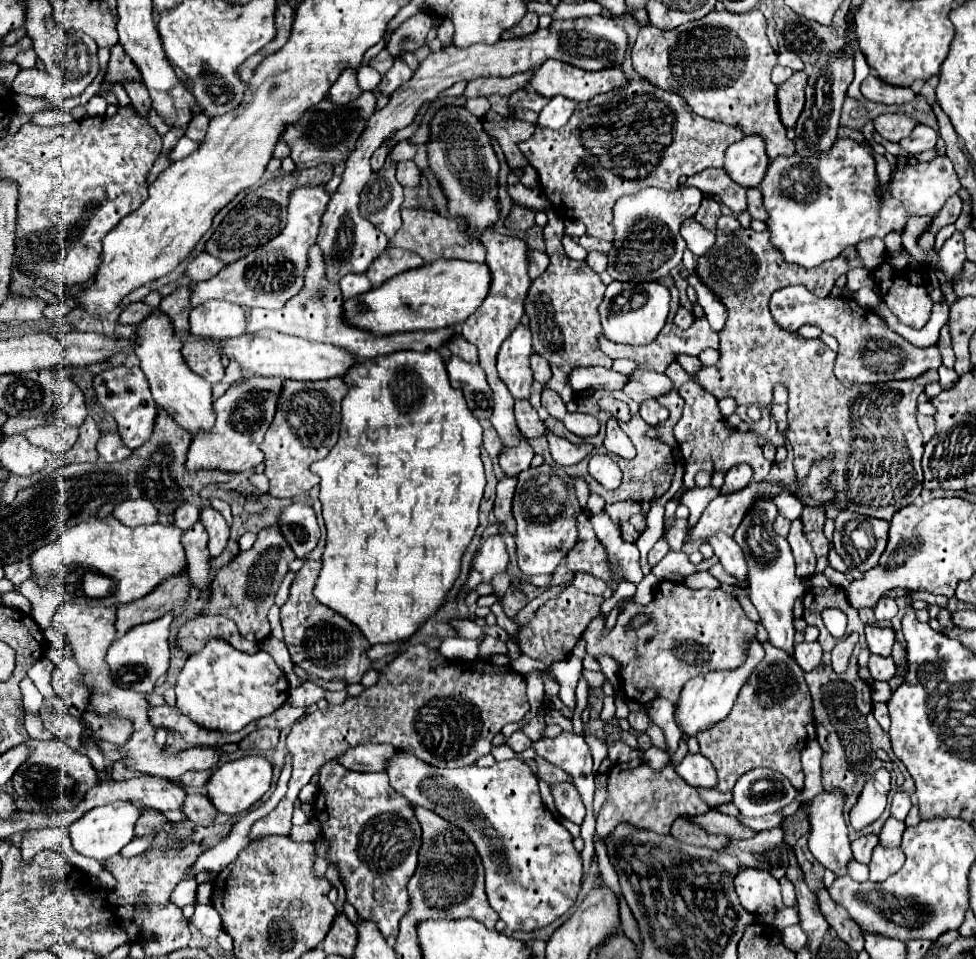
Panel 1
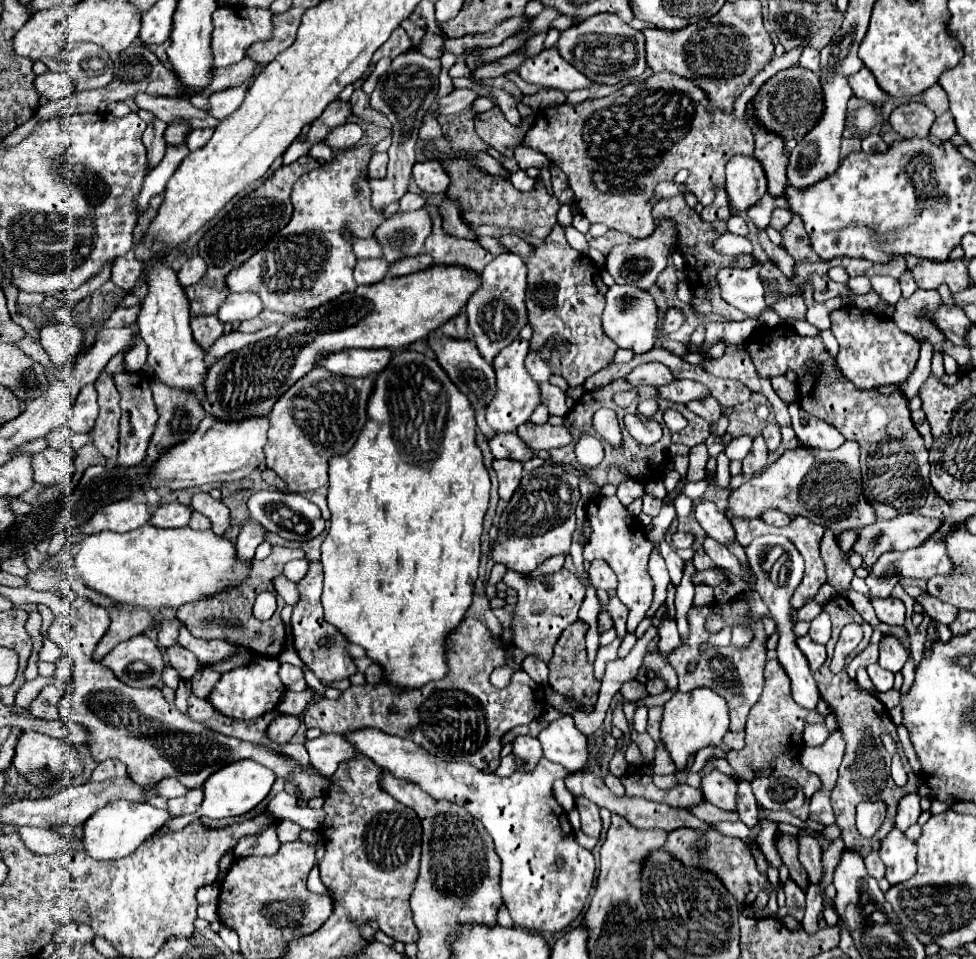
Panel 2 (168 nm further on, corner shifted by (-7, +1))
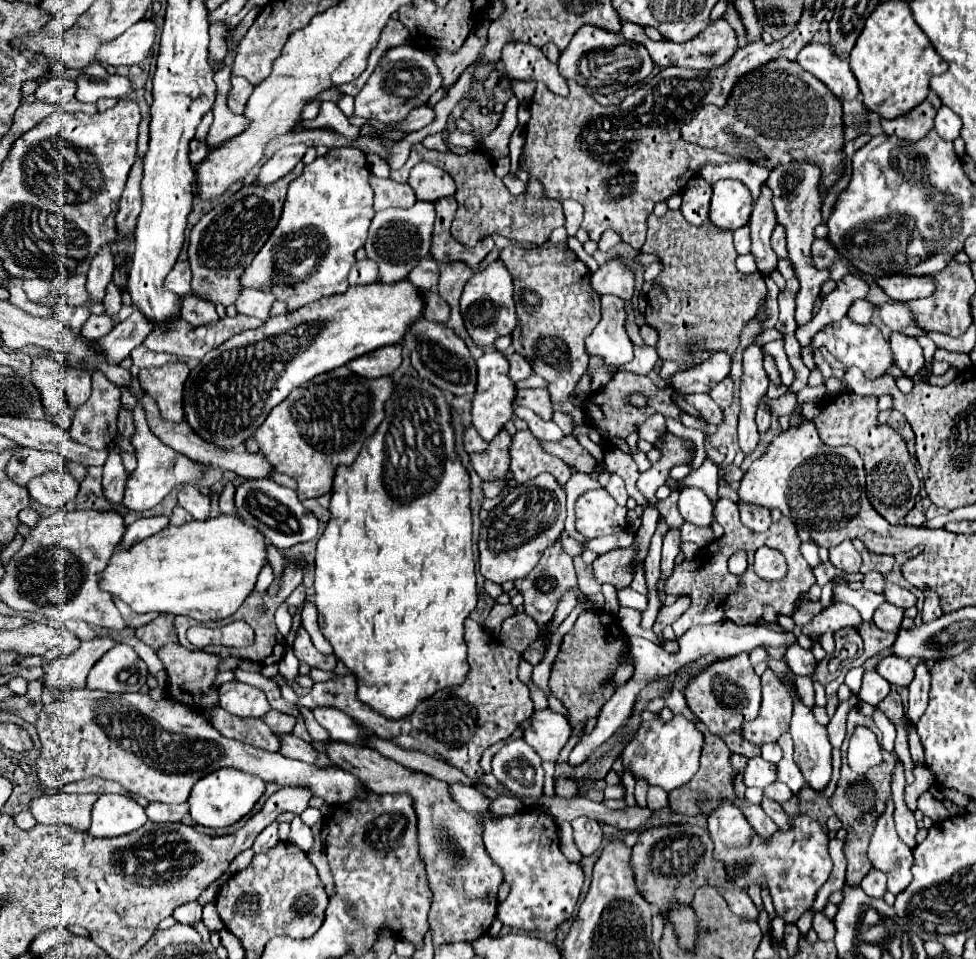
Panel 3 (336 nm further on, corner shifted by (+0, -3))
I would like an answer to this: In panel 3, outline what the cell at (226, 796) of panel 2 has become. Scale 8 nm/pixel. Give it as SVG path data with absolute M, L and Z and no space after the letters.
M221 768L203 776L191 790L189 806L193 822L207 826L207 828L227 828L235 824L239 818L251 812L255 802L265 792L265 782L257 776L249 776L247 772L237 772L235 768Z

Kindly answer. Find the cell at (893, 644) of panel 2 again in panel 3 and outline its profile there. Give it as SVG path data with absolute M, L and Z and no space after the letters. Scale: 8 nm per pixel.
M887 656L877 664L877 672L893 686L909 686L913 680L913 666L897 656Z

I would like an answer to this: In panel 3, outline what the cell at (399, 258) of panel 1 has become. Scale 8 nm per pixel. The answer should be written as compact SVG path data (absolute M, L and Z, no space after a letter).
M433 258L419 260L417 266L413 268L413 272L409 272L409 276L407 276L407 280L413 282L417 288L435 288L437 278L439 278L439 268Z

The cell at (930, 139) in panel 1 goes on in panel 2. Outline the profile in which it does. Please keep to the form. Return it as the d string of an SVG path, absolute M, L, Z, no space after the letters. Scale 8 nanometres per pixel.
M946 112L946 114L938 116L938 118L936 118L936 122L932 124L930 132L932 132L934 136L938 136L940 140L950 140L950 138L958 132L958 128L956 128L956 124L954 124L952 114L950 114L950 112Z

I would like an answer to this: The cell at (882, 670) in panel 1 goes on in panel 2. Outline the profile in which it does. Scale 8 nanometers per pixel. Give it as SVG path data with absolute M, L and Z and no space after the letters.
M870 664L868 666L868 676L874 684L874 688L878 692L888 692L894 684L894 672L888 672L884 668L880 668L880 664Z

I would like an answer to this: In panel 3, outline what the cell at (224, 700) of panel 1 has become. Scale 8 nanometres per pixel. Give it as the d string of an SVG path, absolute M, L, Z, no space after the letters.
M227 682L219 688L219 704L233 716L265 716L271 708L265 694L243 682Z

